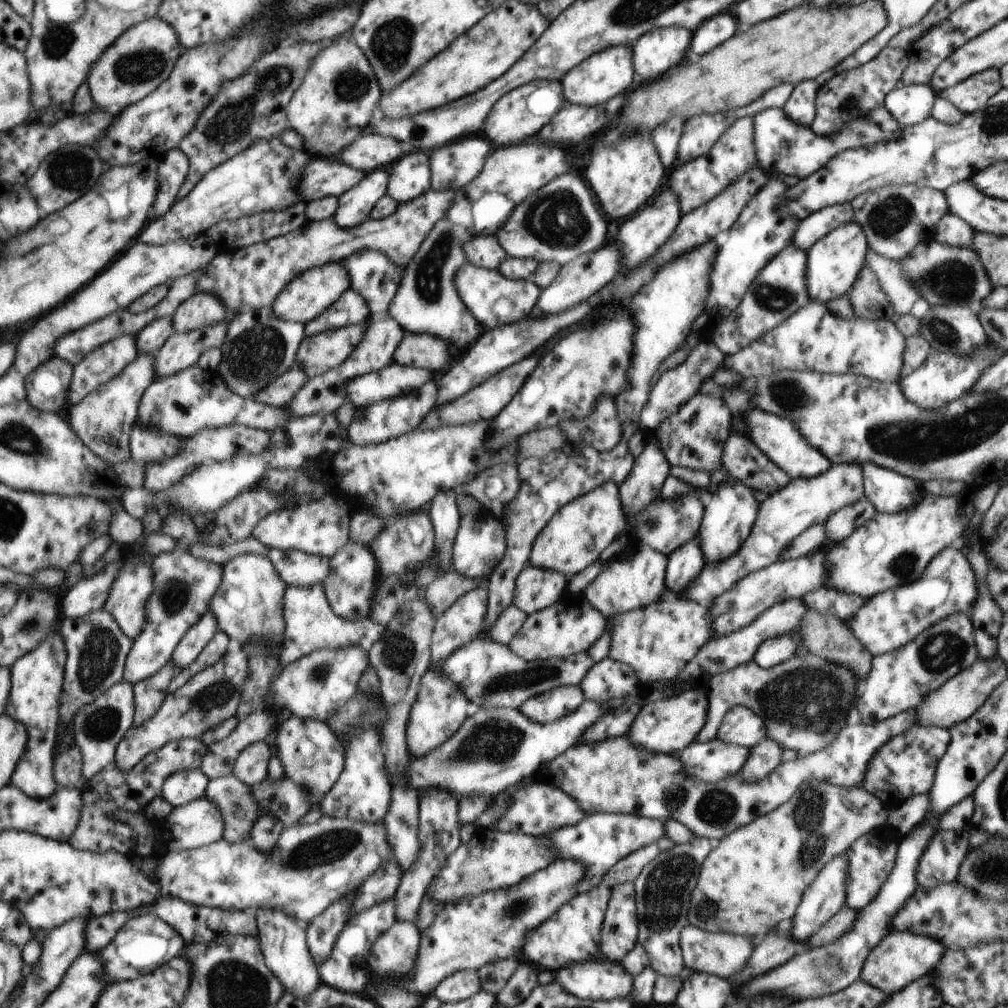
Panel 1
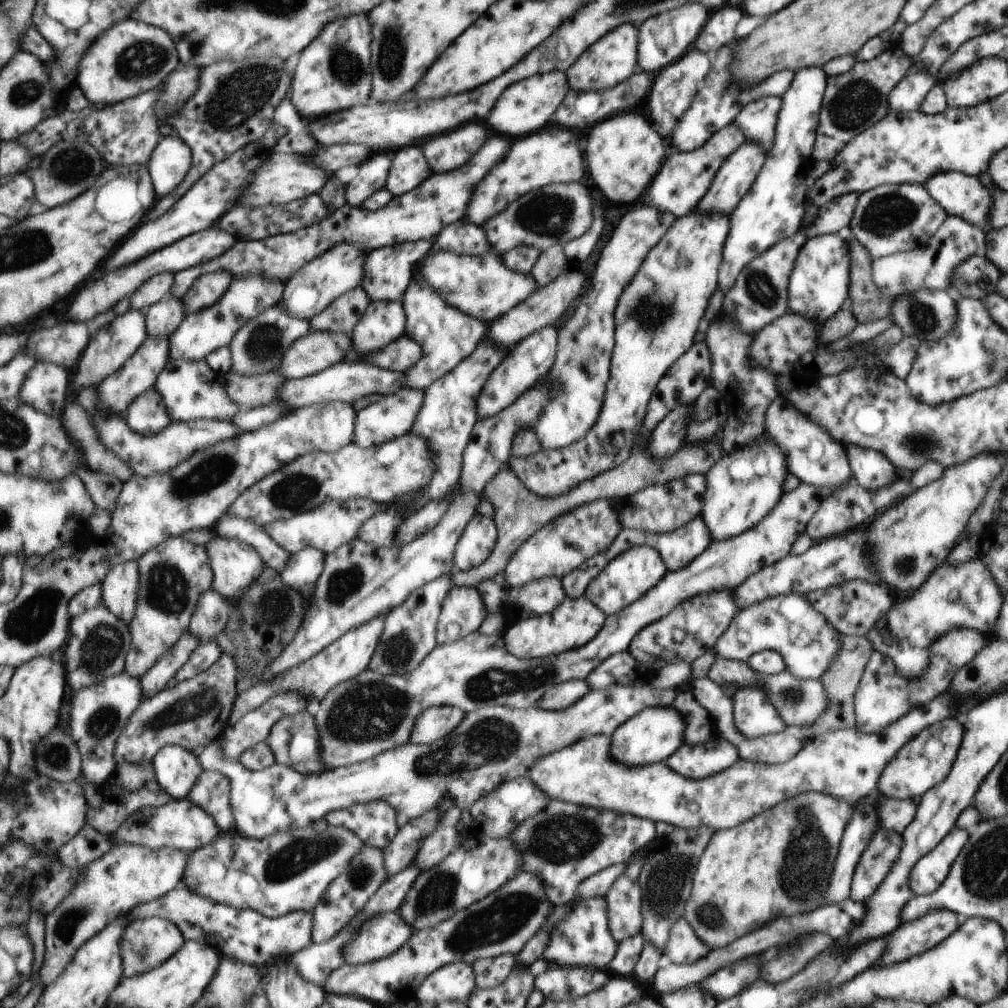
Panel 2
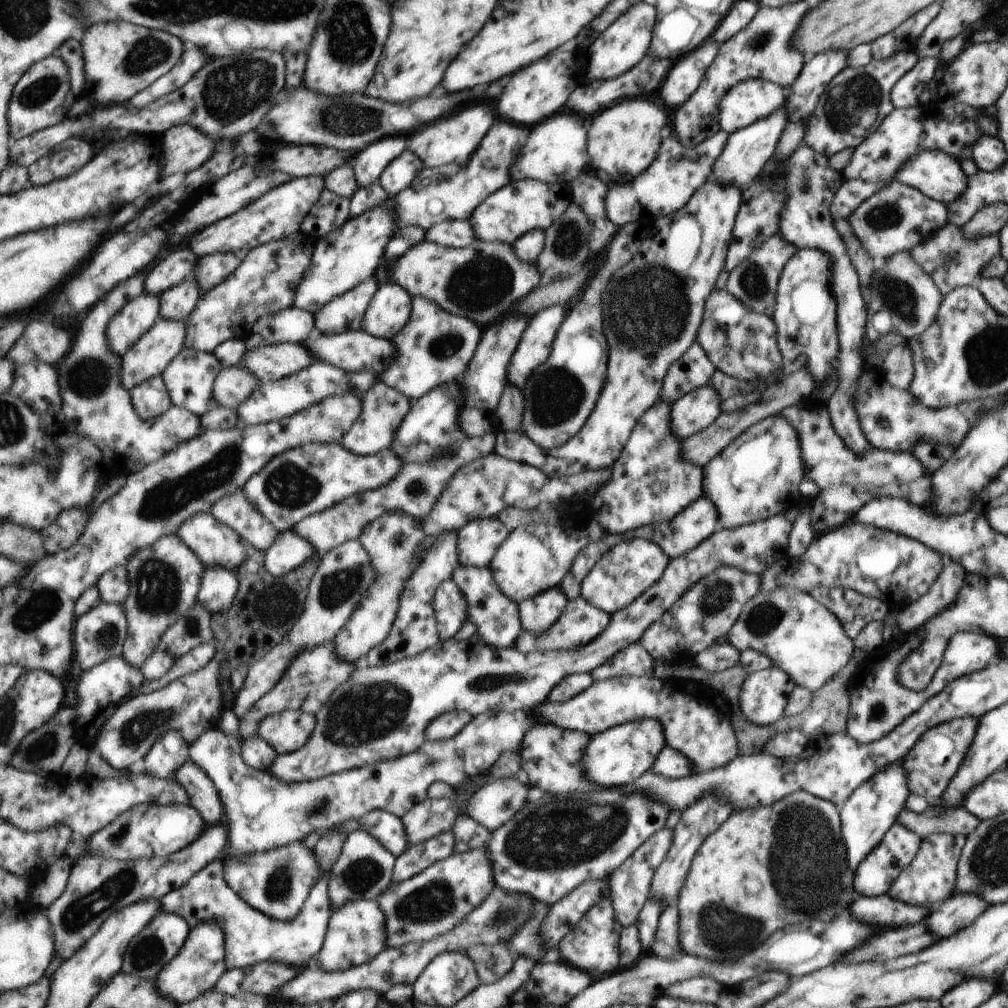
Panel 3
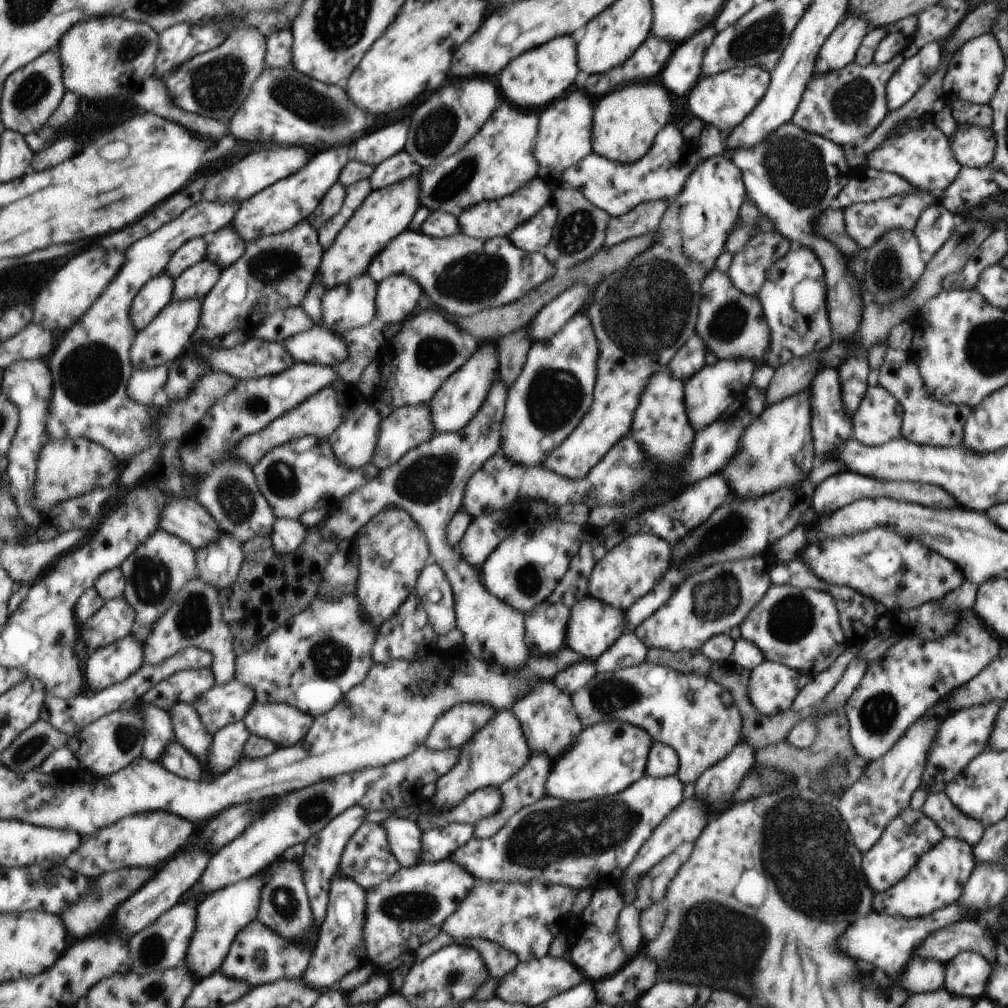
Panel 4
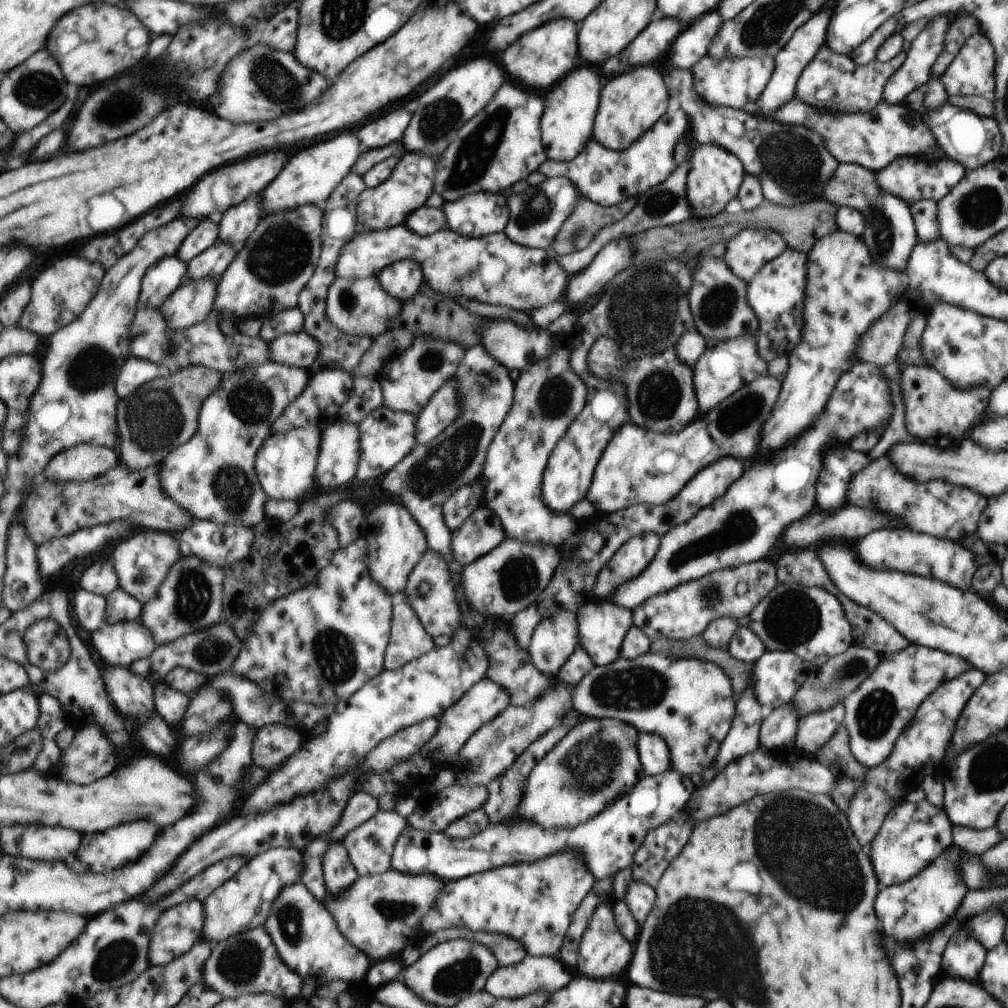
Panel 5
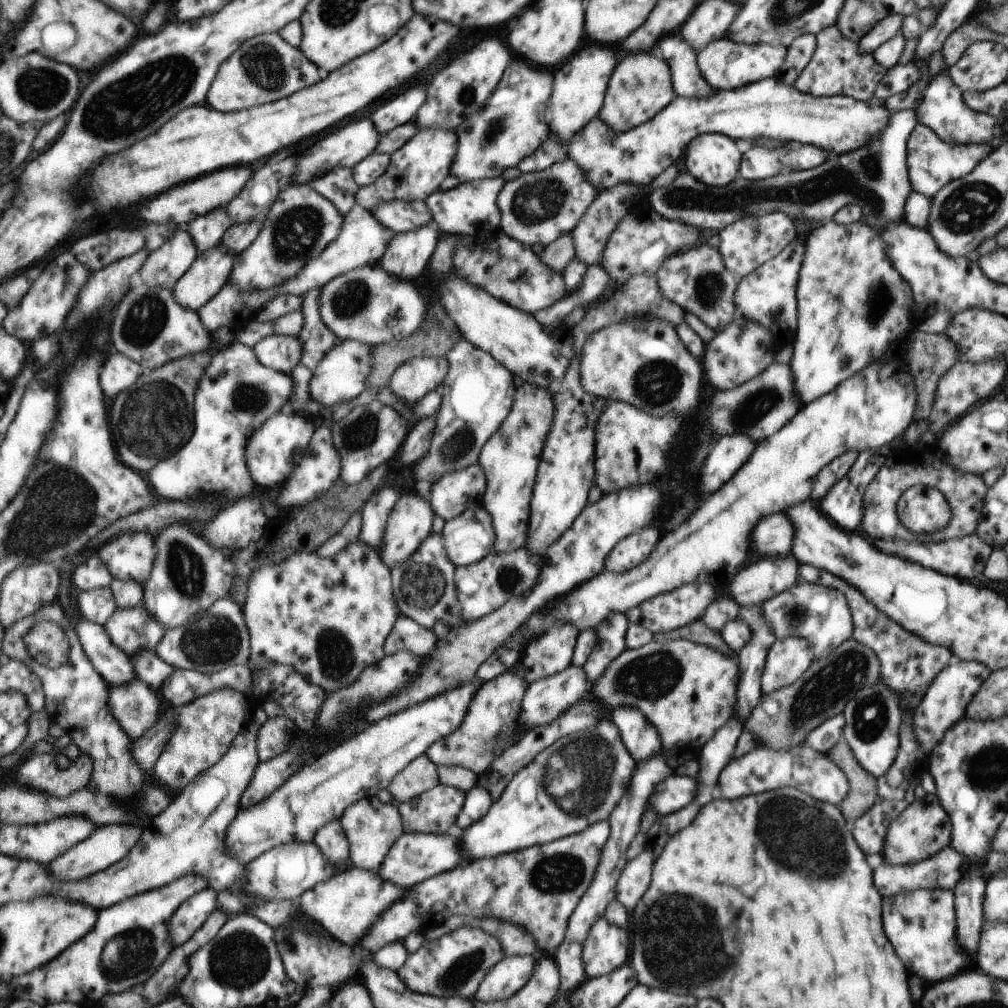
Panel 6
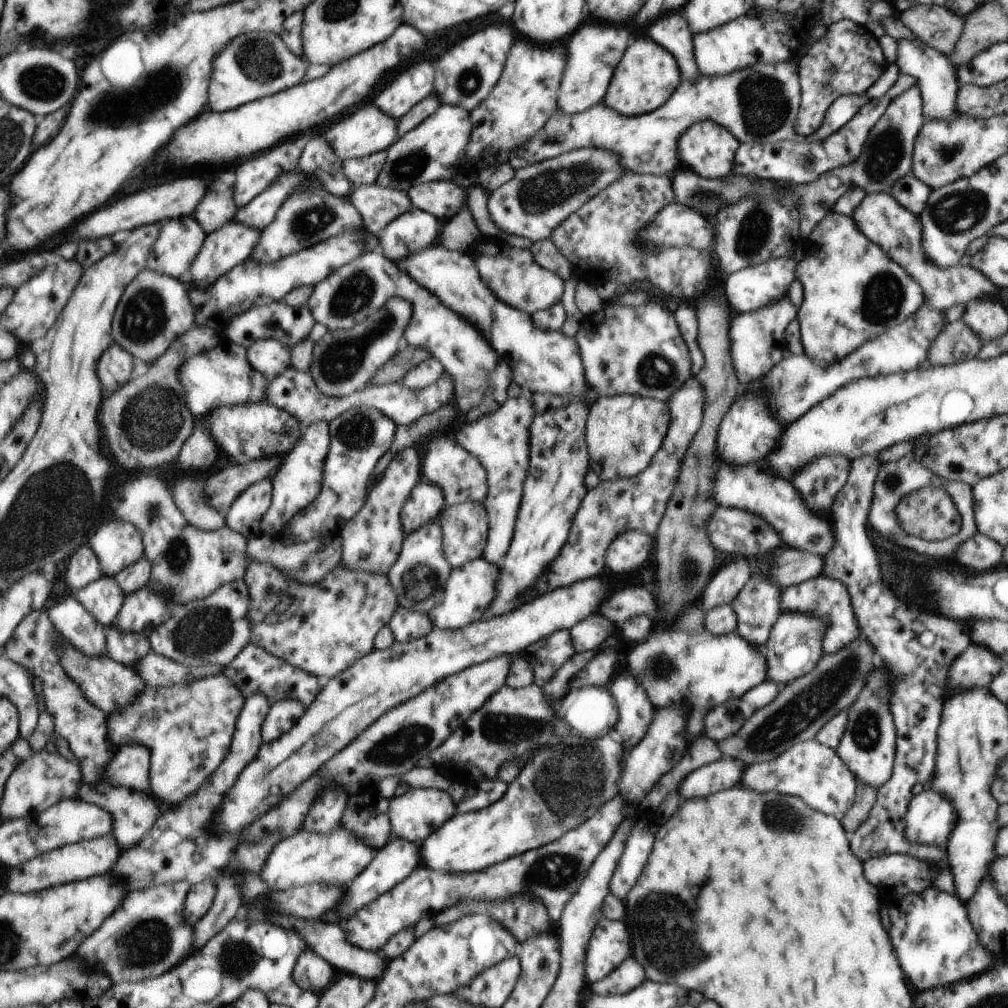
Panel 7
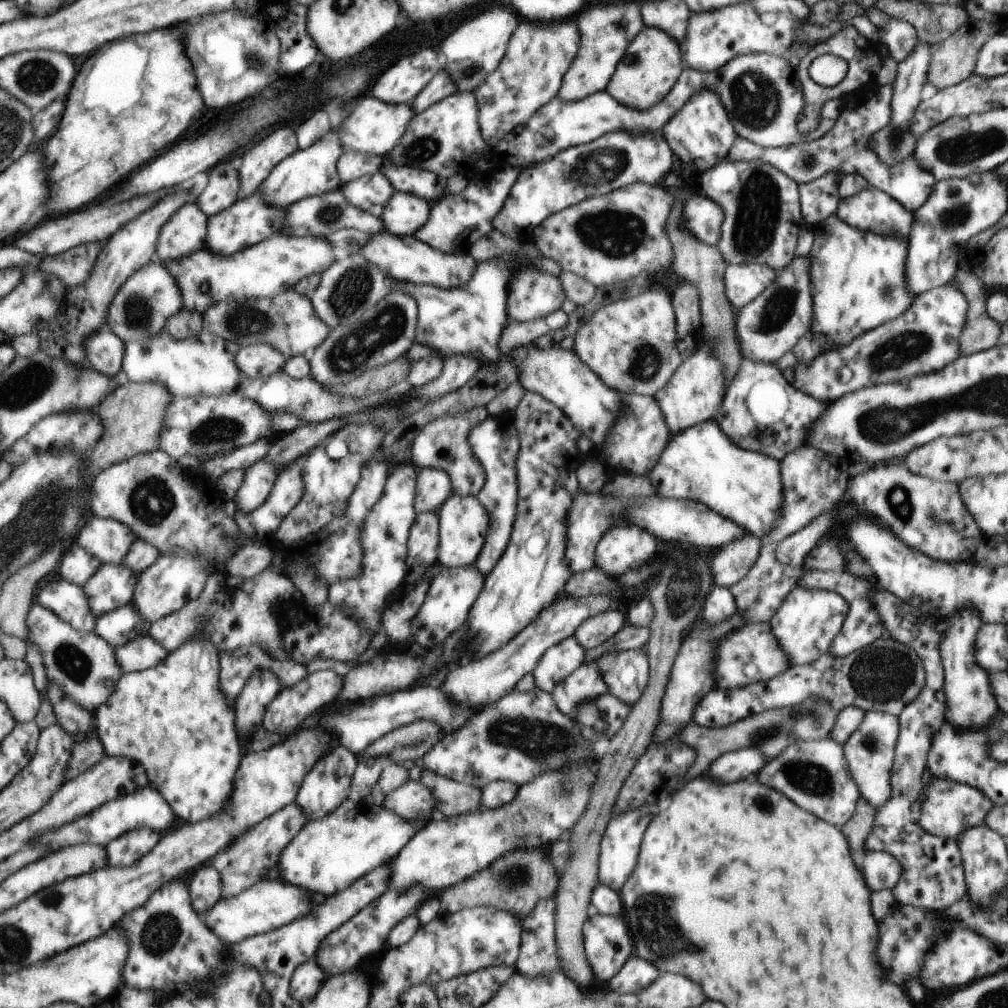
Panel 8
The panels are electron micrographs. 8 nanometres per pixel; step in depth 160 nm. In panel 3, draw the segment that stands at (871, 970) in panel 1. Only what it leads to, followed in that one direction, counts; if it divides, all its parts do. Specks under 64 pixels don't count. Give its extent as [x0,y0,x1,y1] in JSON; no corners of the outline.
[925,895,985,938]

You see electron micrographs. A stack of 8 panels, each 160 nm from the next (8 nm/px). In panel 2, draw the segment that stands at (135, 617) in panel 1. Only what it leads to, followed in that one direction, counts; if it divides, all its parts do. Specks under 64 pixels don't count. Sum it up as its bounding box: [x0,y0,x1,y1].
[102,560,140,624]

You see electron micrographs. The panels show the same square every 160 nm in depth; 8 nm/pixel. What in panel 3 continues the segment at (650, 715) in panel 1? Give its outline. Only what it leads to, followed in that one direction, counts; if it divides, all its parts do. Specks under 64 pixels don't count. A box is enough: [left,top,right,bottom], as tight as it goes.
[580,719,667,788]

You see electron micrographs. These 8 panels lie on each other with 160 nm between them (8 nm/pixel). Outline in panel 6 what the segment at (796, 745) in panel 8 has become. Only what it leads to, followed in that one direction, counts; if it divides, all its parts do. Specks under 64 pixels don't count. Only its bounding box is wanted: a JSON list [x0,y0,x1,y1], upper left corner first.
[715,745,850,809]

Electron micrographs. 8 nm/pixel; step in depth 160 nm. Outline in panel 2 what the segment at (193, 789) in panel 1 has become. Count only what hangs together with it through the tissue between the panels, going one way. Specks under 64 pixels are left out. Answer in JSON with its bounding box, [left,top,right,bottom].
[153,745,205,801]

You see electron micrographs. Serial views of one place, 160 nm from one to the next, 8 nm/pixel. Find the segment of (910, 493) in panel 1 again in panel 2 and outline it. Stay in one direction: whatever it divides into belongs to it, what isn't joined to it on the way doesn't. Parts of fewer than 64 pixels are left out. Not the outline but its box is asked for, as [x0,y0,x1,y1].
[844,445,899,491]

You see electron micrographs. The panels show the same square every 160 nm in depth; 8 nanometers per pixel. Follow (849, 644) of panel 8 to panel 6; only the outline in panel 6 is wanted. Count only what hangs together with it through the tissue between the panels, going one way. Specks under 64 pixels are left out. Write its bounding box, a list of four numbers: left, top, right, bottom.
[761,582,855,660]

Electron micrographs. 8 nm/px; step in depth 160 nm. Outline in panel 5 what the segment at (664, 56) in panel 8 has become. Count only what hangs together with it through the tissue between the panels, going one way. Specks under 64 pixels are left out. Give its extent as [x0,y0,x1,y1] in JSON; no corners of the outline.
[593,66,667,151]

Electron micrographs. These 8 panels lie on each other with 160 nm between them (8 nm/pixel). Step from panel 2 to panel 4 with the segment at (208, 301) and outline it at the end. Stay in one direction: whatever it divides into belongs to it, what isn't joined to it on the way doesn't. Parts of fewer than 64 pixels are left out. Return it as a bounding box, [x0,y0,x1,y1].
[205,224,247,270]

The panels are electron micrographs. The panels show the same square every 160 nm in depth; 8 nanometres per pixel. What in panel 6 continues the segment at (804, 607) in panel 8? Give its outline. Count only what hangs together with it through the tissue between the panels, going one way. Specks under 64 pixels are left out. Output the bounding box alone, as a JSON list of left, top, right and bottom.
[760,636,812,694]

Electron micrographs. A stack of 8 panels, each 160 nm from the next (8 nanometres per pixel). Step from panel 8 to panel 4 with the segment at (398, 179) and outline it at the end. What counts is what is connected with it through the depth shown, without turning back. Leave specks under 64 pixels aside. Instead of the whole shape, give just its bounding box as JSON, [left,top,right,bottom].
[456,176,552,241]

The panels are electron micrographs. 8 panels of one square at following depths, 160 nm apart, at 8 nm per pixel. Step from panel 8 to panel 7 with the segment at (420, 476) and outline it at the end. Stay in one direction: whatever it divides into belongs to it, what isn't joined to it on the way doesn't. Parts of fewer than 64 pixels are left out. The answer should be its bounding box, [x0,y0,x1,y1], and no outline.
[401,479,444,533]

